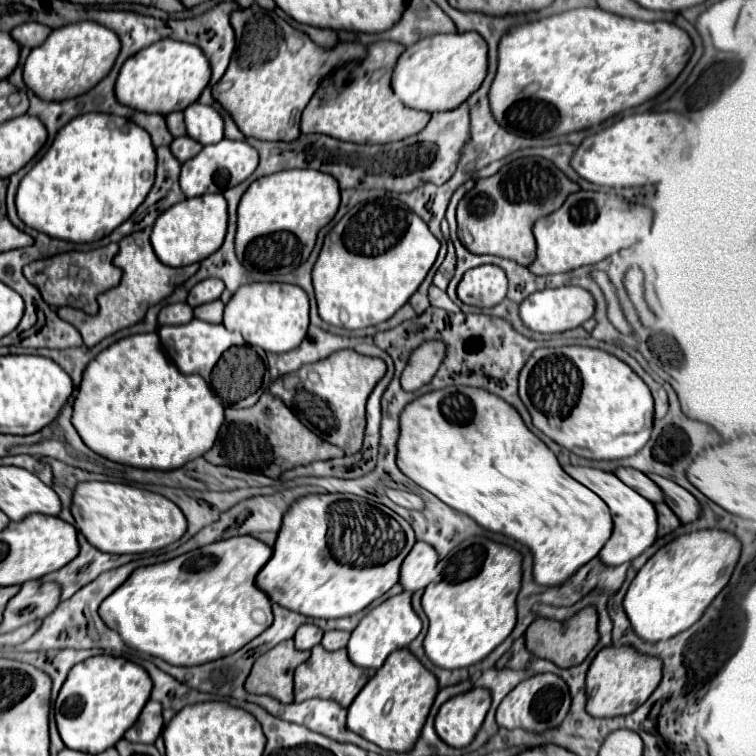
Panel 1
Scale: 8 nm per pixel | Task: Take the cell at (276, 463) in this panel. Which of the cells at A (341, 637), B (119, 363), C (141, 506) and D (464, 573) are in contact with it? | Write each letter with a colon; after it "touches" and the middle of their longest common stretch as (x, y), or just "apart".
A: apart
B: touches (218, 432)
C: apart
D: apart

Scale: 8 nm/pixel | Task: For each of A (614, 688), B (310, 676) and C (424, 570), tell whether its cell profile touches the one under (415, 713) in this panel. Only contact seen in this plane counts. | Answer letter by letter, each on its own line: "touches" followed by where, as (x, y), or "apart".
A: apart
B: touches (357, 693)
C: apart

